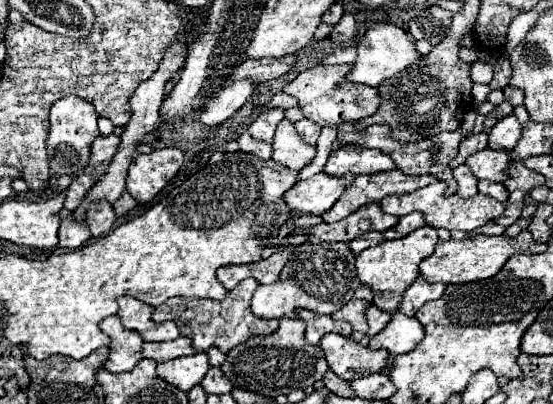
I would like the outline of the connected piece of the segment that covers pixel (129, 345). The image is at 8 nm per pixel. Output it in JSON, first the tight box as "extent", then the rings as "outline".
{"extent":[99,315,143,373],"outline":[[[117,315],[103,319],[99,323],[99,329],[111,337],[111,345],[109,345],[111,351],[109,351],[109,357],[103,365],[107,371],[111,371],[111,373],[131,371],[143,359],[143,355],[141,355],[141,345],[143,345],[141,335],[125,329]]]}

